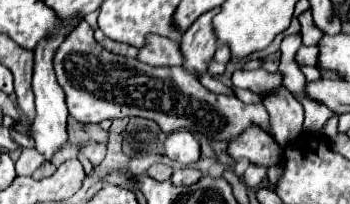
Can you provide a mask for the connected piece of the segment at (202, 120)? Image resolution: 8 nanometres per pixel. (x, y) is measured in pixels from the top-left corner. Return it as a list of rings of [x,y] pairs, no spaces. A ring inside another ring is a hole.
[[[81,21],[57,49],[55,73],[67,95],[69,115],[79,123],[145,117],[153,119],[165,133],[197,127],[211,141],[231,141],[253,125],[271,133],[269,113],[263,103],[247,105],[237,97],[211,93],[183,67],[151,67],[137,59],[113,55],[95,41],[87,21]]]

